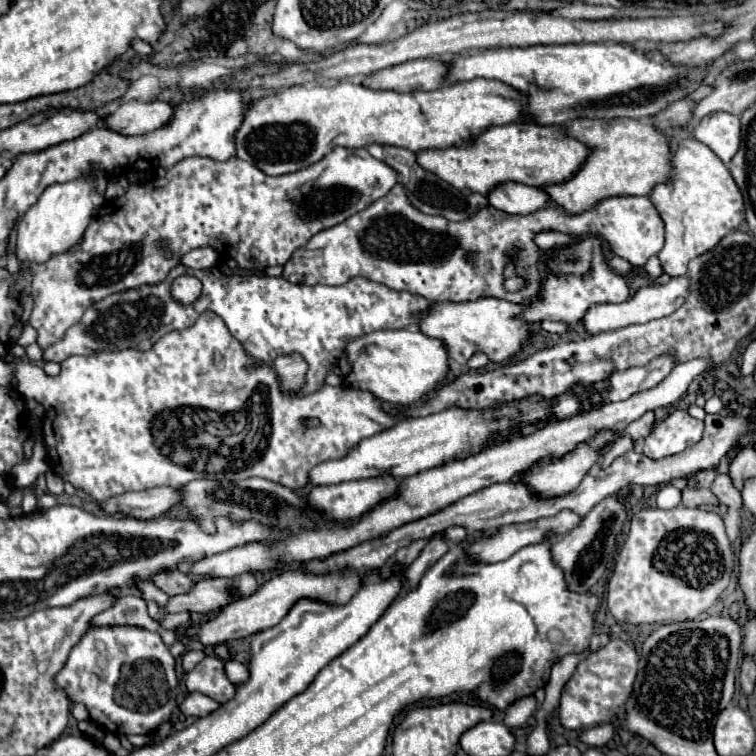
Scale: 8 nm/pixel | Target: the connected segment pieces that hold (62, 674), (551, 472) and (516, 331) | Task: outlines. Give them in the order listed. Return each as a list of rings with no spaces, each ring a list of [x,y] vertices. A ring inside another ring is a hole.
[[[91,627],[71,649],[63,669],[55,675],[55,683],[71,703],[83,703],[87,707],[89,719],[95,725],[115,735],[155,733],[157,727],[171,717],[177,697],[175,659],[171,657],[169,647],[157,633],[141,627]]]
[[[603,431],[593,441],[579,445],[575,451],[563,455],[561,459],[541,461],[527,471],[523,483],[527,483],[535,493],[543,497],[565,495],[581,483],[583,475],[587,475],[587,471],[599,459],[599,449],[613,439],[615,433]]]
[[[483,297],[477,301],[463,301],[463,303],[435,301],[425,311],[415,313],[415,317],[417,317],[417,327],[423,335],[443,341],[451,361],[465,365],[473,353],[483,351],[491,361],[501,363],[509,355],[517,353],[521,349],[521,343],[529,335],[527,323],[515,319],[521,311],[523,311],[521,305],[503,299]]]

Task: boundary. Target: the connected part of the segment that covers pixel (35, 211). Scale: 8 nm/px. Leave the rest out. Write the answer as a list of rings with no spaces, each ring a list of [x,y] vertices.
[[[87,175],[83,179],[51,185],[43,191],[39,201],[21,217],[17,225],[15,255],[21,269],[33,269],[51,259],[51,255],[61,255],[69,251],[85,233],[91,219],[97,215],[105,203],[103,195],[95,191],[95,177]]]

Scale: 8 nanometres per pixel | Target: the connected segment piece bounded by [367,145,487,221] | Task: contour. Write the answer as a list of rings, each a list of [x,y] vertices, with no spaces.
[[[371,145],[371,147],[367,147],[367,151],[369,151],[375,159],[387,163],[389,167],[393,167],[393,169],[397,171],[399,183],[403,185],[409,203],[411,203],[415,209],[423,211],[423,213],[441,215],[441,217],[445,217],[445,219],[449,219],[449,221],[465,221],[465,219],[475,217],[475,215],[487,205],[487,199],[485,199],[483,195],[479,195],[479,193],[463,195],[461,191],[457,191],[457,189],[451,187],[449,183],[437,179],[433,173],[421,169],[421,167],[417,165],[417,161],[415,161],[415,153],[413,153],[413,151],[407,151],[407,149],[401,149],[401,147],[385,147],[385,145]]]

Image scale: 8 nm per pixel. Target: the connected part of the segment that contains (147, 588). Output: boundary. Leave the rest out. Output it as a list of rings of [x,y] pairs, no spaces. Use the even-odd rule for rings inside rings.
[[[133,579],[133,587],[137,587],[139,591],[141,591],[141,597],[145,599],[145,601],[149,601],[149,599],[153,599],[153,601],[157,601],[157,605],[161,605],[163,607],[163,603],[167,603],[167,595],[163,593],[163,591],[159,591],[151,581],[143,581],[143,579]]]

